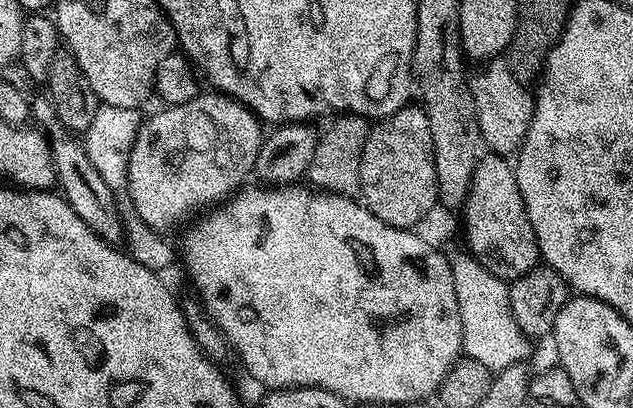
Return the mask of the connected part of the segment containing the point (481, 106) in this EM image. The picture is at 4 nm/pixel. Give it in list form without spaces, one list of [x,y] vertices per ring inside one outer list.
[[[495,58],[485,65],[483,72],[473,73],[470,80],[470,93],[476,102],[476,118],[482,135],[481,143],[491,153],[513,157],[521,148],[528,134],[528,126],[534,113],[535,93],[530,92],[523,81],[516,78],[505,59]]]

